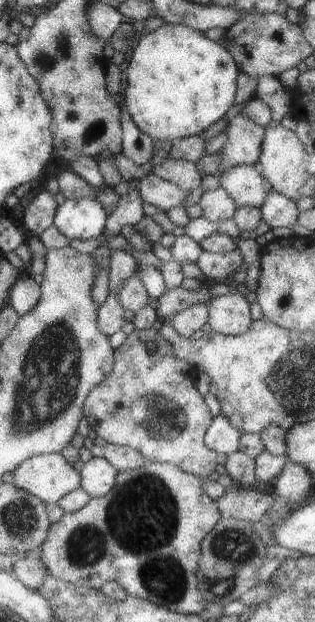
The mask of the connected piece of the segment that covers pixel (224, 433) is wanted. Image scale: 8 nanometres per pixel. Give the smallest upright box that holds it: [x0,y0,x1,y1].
[205,413,243,456]

